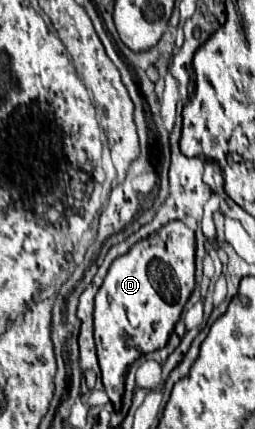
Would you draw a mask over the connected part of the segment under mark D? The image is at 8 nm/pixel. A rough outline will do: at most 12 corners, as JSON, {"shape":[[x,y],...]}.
{"shape":[[171,221],[95,295],[105,393],[167,345],[195,289],[195,233]]}

